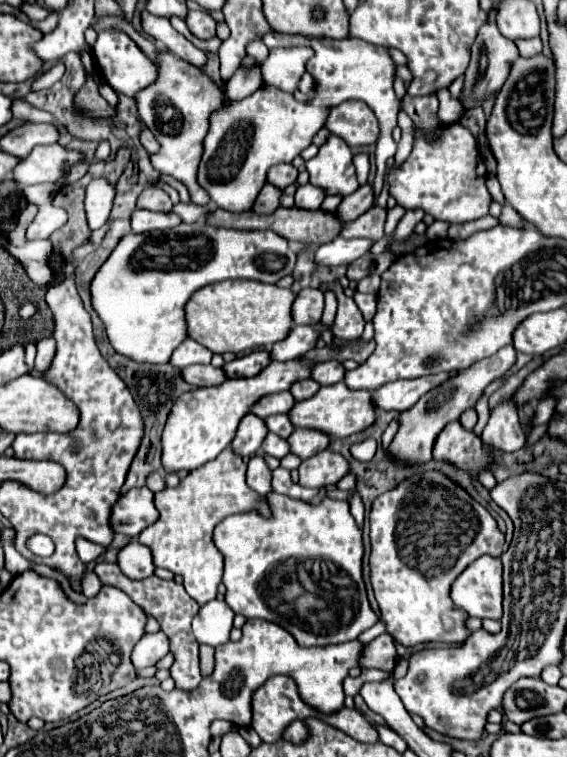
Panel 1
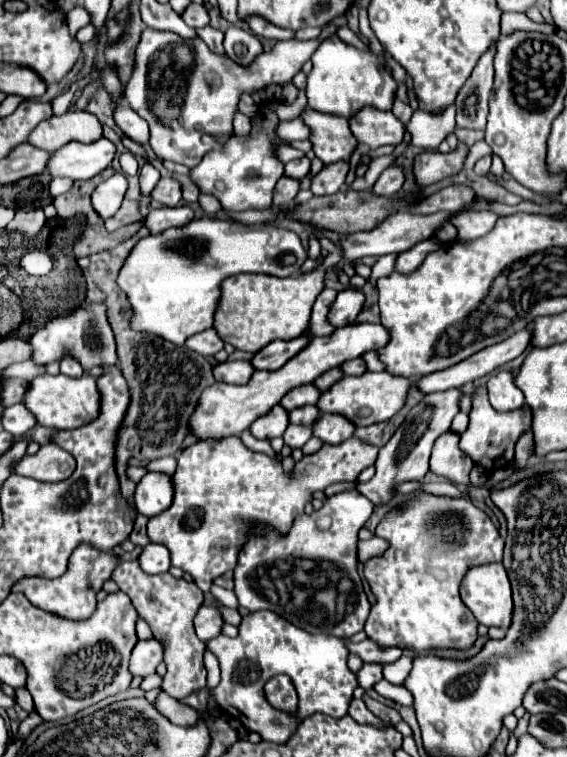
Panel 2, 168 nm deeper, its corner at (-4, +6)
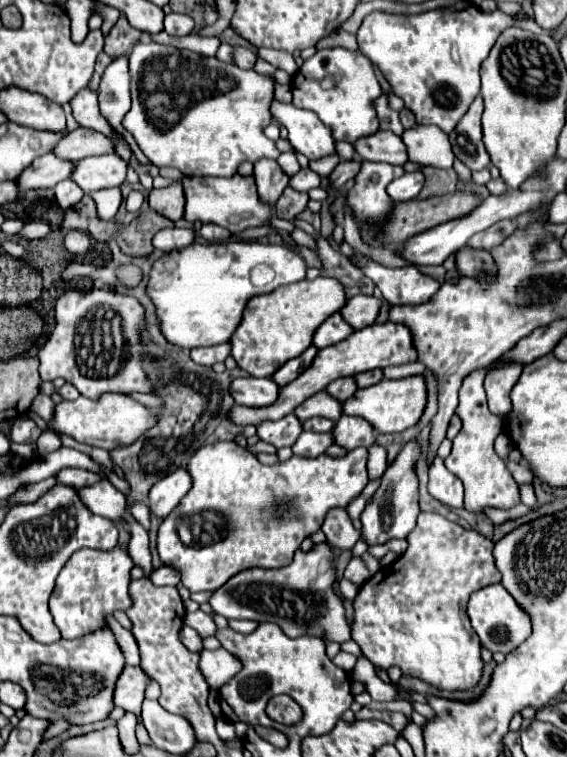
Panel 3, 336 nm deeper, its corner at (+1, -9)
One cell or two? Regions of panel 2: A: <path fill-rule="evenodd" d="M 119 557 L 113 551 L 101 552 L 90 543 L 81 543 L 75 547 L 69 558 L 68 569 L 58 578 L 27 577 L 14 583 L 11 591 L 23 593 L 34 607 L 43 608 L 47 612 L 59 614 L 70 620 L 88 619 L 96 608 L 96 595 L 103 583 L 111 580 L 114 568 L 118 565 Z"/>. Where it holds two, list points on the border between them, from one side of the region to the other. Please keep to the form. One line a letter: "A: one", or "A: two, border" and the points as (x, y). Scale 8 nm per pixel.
A: one

